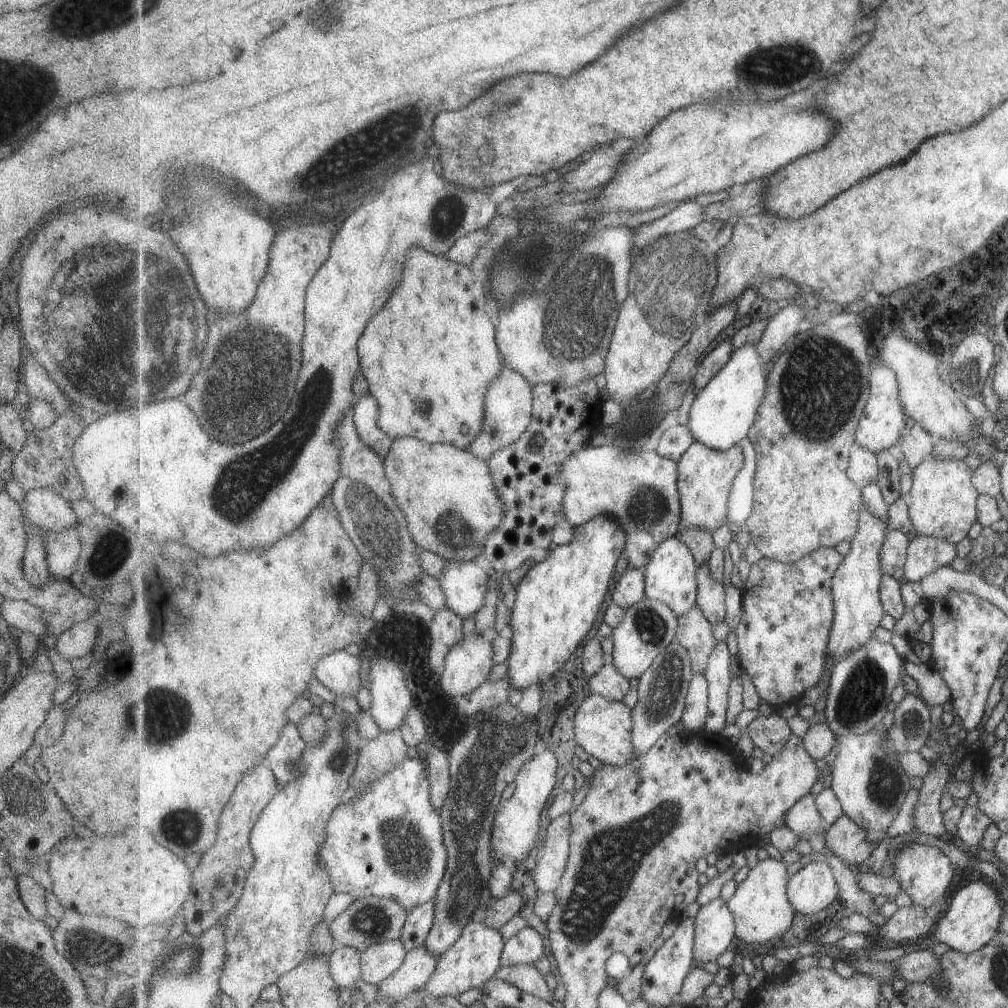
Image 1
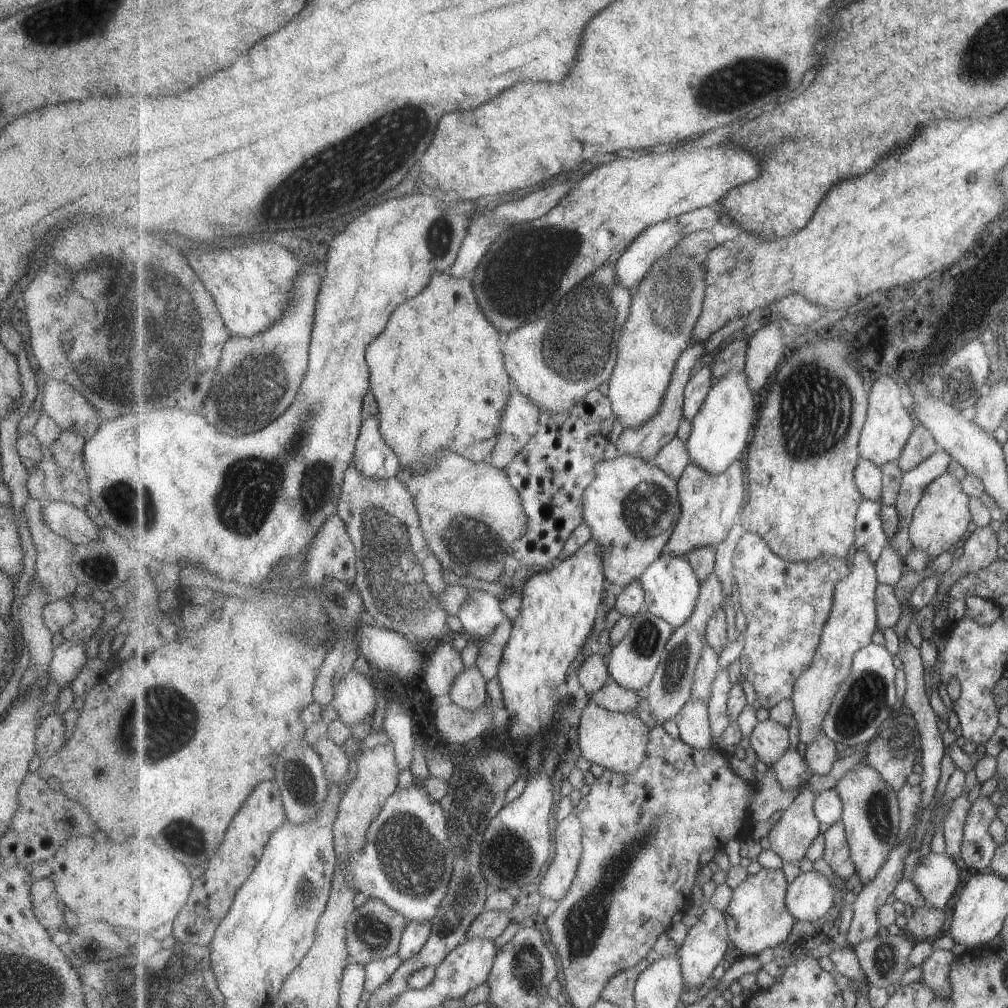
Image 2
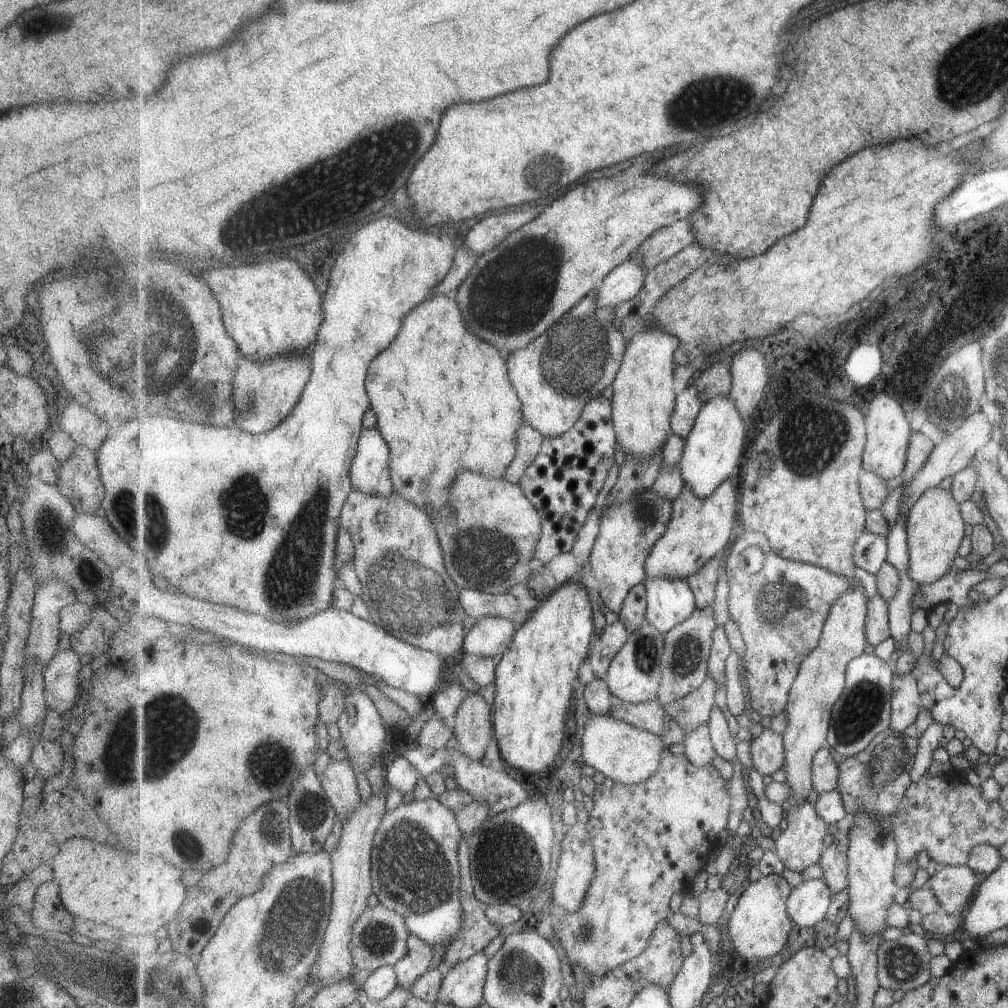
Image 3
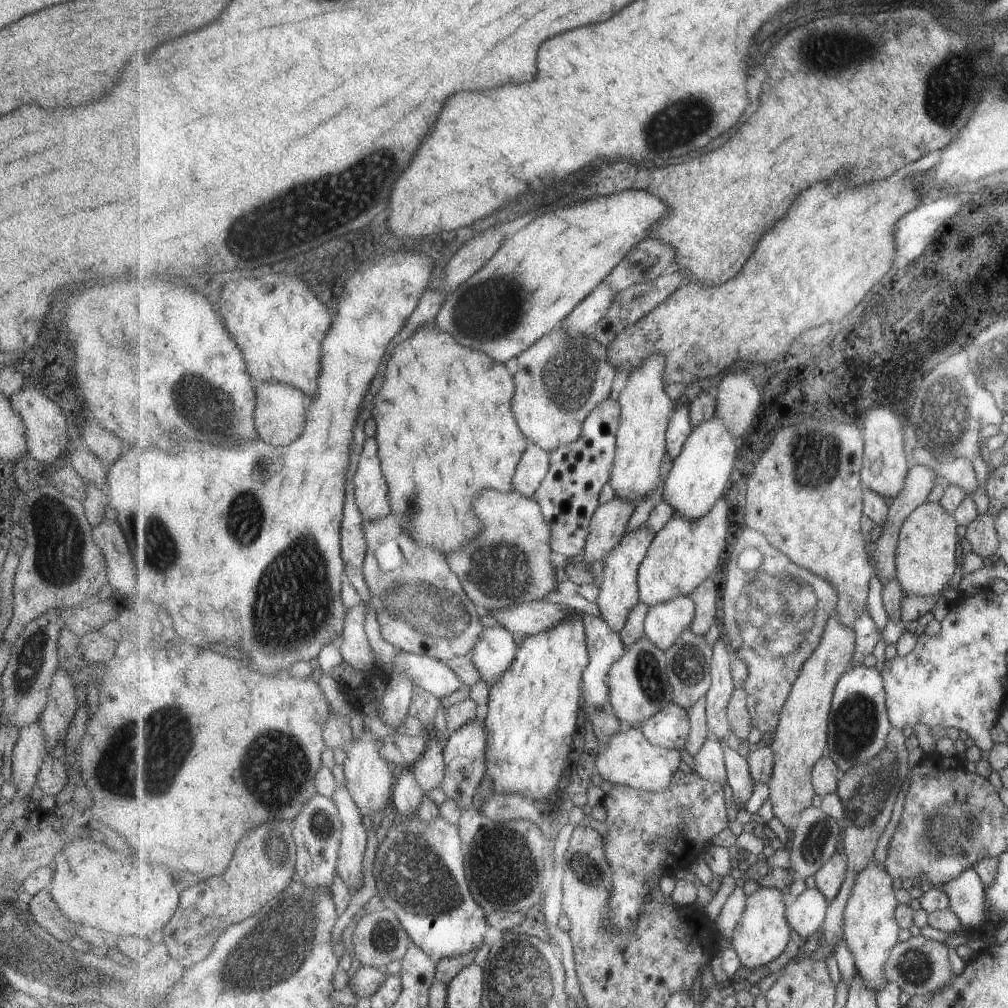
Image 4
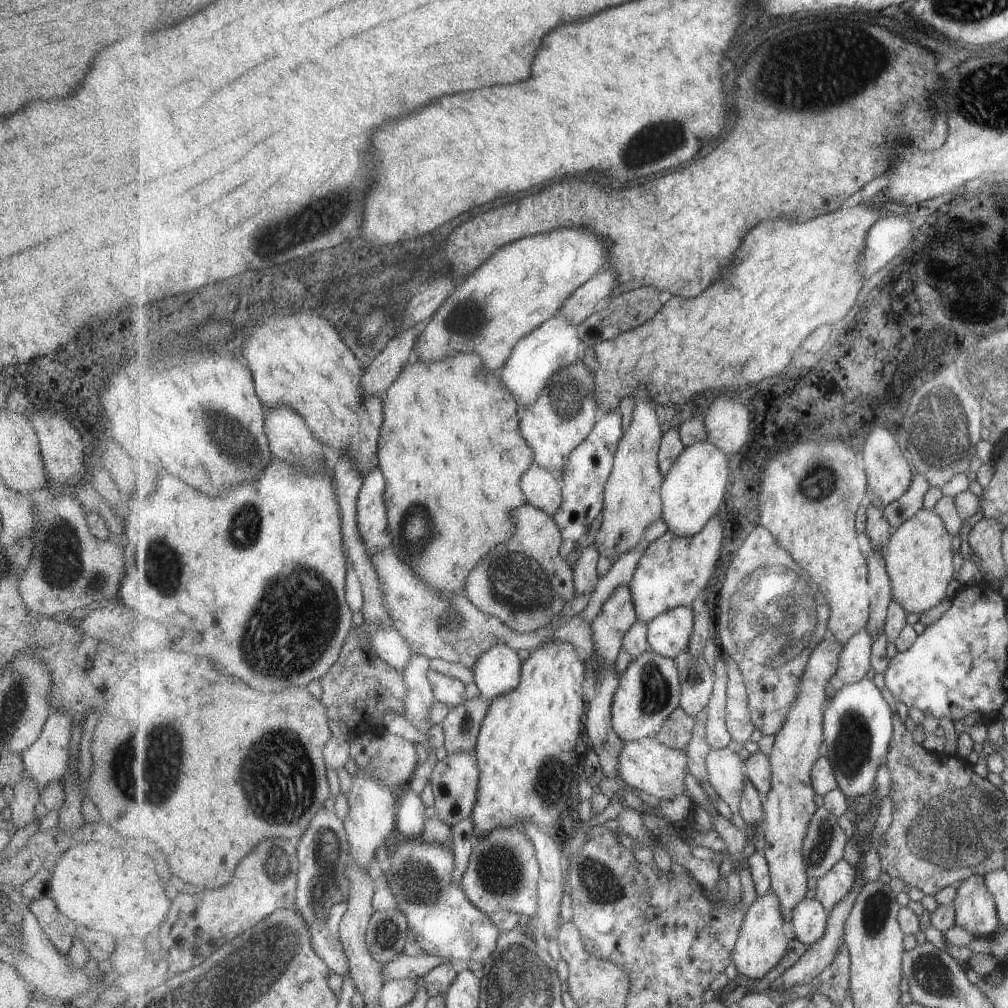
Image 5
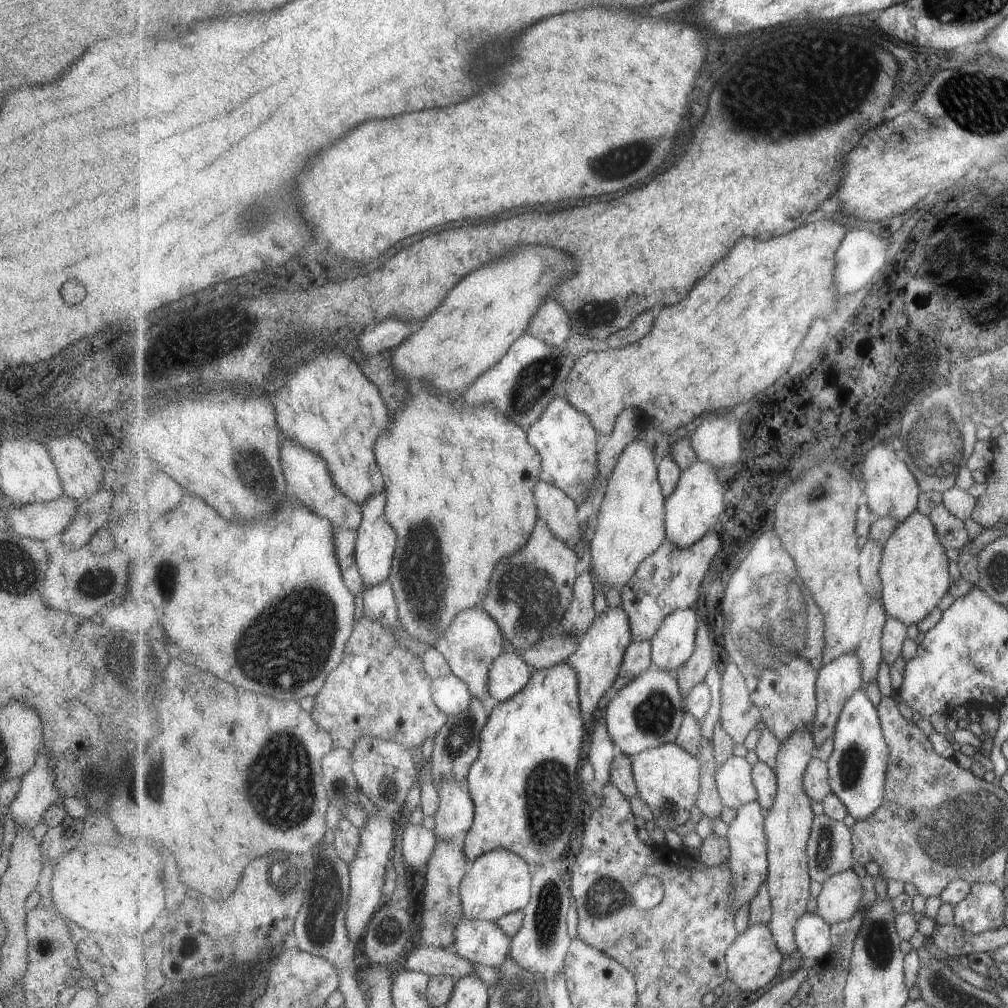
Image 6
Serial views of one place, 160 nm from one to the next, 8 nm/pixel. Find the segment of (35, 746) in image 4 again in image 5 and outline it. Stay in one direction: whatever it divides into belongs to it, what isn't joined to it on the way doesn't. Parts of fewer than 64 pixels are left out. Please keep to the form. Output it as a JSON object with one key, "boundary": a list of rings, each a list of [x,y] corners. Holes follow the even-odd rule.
{"boundary":[[[22,774],[17,784],[12,786],[13,799],[8,804],[11,812],[9,825],[14,830],[22,829],[34,820],[33,806],[40,800],[36,786]]]}

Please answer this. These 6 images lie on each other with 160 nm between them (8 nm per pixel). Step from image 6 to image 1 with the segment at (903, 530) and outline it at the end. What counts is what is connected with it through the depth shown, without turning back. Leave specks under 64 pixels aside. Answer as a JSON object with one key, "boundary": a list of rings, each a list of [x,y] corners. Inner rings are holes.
{"boundary":[[[937,452],[927,456],[913,471],[914,483],[908,497],[915,535],[935,537],[954,545],[965,538],[967,530],[975,522],[975,498],[978,498],[971,475],[972,470],[962,460],[941,461]]]}

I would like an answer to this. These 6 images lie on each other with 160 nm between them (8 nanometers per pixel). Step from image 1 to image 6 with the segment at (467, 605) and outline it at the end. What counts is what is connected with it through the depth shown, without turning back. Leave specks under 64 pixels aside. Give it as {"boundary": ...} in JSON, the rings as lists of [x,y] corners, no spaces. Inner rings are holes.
{"boundary":[[[519,651],[503,653],[490,672],[490,696],[499,703],[513,698],[526,688],[535,671]]]}

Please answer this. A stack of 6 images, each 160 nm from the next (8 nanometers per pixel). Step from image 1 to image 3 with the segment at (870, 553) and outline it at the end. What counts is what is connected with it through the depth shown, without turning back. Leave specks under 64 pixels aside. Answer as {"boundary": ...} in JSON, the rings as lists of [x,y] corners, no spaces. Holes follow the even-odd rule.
{"boundary":[[[855,585],[835,602],[824,626],[819,646],[802,663],[798,678],[794,681],[786,707],[789,726],[783,734],[785,766],[779,775],[793,788],[793,796],[782,806],[784,812],[789,811],[789,808],[795,804],[805,802],[814,790],[812,769],[815,754],[818,754],[823,746],[828,746],[832,711],[845,691],[848,666],[855,658],[864,654],[869,644],[867,642],[869,602],[865,590],[859,585]]]}

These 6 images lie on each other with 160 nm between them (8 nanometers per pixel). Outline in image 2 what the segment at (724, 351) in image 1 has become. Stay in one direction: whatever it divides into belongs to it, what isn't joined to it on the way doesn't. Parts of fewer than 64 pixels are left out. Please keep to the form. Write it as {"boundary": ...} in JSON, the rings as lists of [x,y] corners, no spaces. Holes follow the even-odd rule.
{"boundary":[[[712,362],[701,367],[687,383],[684,418],[690,422],[697,416],[709,391],[714,387],[715,378],[713,377],[711,365]]]}

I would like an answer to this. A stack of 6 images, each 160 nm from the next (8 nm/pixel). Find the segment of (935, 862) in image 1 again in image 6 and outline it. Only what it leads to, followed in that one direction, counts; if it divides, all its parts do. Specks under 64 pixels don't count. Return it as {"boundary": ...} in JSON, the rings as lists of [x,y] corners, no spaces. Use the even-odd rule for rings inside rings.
{"boundary":[[[970,883],[970,891],[954,904],[953,925],[971,934],[1004,926],[1005,895],[997,883]]]}

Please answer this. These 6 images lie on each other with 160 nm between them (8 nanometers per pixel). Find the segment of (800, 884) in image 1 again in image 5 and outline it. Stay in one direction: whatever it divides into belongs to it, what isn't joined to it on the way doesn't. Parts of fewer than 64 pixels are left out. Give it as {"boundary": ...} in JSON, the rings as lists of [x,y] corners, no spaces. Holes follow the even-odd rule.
{"boundary":[[[816,898],[806,899],[794,910],[791,920],[791,935],[803,944],[812,947],[821,941],[828,927],[829,914]]]}

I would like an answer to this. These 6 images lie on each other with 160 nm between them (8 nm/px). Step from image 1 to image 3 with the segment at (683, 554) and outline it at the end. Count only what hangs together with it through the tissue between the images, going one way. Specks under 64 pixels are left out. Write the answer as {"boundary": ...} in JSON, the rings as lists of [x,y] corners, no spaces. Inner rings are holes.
{"boundary":[[[647,578],[648,591],[646,621],[667,635],[688,620],[697,610],[697,602],[690,583],[685,578]]]}

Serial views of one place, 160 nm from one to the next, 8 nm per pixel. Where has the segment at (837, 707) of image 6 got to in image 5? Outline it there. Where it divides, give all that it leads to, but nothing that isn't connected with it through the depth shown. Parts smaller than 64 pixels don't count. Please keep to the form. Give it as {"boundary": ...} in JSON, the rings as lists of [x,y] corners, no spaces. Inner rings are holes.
{"boundary":[[[865,626],[844,645],[837,672],[828,684],[829,700],[845,685],[862,681],[867,676],[867,672],[872,668],[874,642]]]}

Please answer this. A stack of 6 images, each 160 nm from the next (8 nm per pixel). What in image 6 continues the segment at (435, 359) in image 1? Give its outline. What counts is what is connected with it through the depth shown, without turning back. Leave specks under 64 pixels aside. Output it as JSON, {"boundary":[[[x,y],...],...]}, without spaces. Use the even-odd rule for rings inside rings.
{"boundary":[[[417,383],[411,387],[407,395],[409,404],[401,406],[401,410],[399,410],[399,414],[395,418],[391,436],[384,435],[380,437],[376,445],[377,462],[382,468],[386,484],[386,517],[398,532],[398,548],[394,554],[388,580],[391,581],[397,597],[401,624],[407,629],[408,633],[411,633],[412,637],[420,640],[427,648],[433,647],[446,634],[447,629],[450,628],[458,614],[469,609],[475,609],[477,606],[483,606],[483,602],[490,593],[490,584],[494,576],[495,566],[500,564],[502,559],[513,557],[514,554],[519,553],[529,544],[540,517],[534,492],[541,480],[543,466],[542,454],[528,441],[526,430],[523,430],[520,424],[517,424],[505,414],[500,413],[490,403],[478,405],[477,407],[461,406],[459,408],[455,402],[447,402],[447,396],[445,396],[445,402],[441,402],[439,396],[443,395],[433,393],[432,389],[425,384],[420,385],[420,383]]]}

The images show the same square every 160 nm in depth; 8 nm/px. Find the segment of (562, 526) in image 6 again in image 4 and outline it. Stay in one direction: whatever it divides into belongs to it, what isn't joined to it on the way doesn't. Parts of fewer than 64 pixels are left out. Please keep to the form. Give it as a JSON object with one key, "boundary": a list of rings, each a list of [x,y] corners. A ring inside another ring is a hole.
{"boundary":[[[529,441],[529,443],[515,473],[514,488],[517,492],[533,499],[547,473],[550,472],[551,459],[549,451],[536,442]]]}

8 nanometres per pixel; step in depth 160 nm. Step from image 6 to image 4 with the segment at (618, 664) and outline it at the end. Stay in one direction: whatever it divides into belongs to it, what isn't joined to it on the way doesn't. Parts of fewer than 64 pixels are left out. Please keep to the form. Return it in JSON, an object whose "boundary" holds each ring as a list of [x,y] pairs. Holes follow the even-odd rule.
{"boundary":[[[645,523],[639,530],[623,537],[609,556],[603,560],[605,564],[601,573],[600,593],[596,605],[600,616],[607,621],[611,630],[621,632],[625,629],[631,612],[640,603],[639,567],[645,560],[654,538],[648,524]]]}

